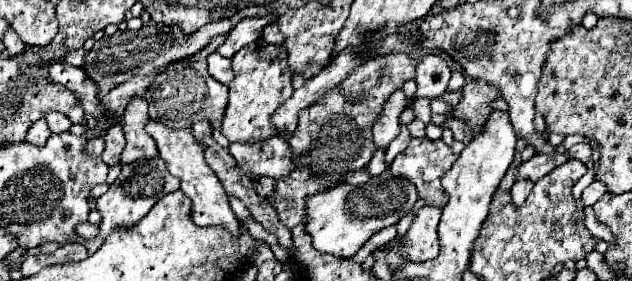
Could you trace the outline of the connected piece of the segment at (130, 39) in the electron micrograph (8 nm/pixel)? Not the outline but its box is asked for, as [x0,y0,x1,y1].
[84,19,236,97]

